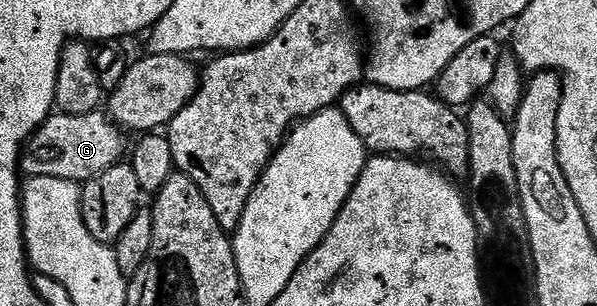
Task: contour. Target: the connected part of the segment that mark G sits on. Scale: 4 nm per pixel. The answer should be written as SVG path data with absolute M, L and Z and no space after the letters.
M104 111L82 116L50 115L21 150L20 171L26 177L67 178L84 182L122 163L127 156L126 133Z

